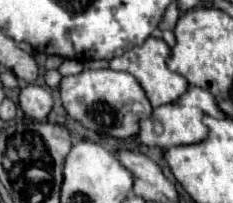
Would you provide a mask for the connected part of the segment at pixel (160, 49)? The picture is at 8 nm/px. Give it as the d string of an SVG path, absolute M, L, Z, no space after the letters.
M150 36L150 38L144 40L144 44L134 46L134 48L130 48L130 52L124 52L122 56L110 60L110 68L112 68L112 70L130 72L130 74L140 82L140 86L144 88L150 104L156 108L156 106L174 102L174 100L176 100L180 94L184 94L186 88L188 88L188 82L186 82L184 76L168 70L168 66L166 66L168 54L170 54L170 48L164 44L164 40Z

